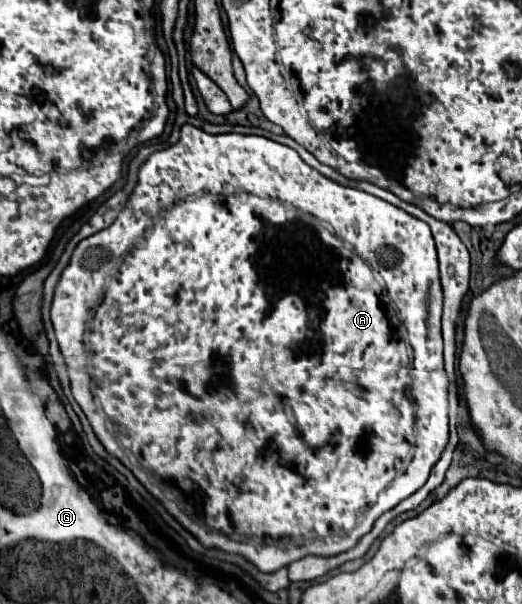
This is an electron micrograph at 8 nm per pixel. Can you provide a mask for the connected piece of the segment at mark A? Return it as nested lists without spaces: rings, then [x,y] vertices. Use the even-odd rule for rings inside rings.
[[[185,123],[185,125],[181,127],[181,137],[179,137],[179,141],[177,141],[175,145],[171,145],[171,147],[167,147],[167,149],[163,149],[163,151],[151,153],[151,155],[147,157],[147,161],[139,167],[137,185],[133,187],[133,191],[131,191],[131,195],[129,195],[125,207],[123,207],[121,213],[117,215],[117,219],[115,219],[109,227],[105,227],[103,231],[99,231],[99,233],[95,233],[95,235],[83,239],[83,241],[73,249],[71,261],[69,261],[69,265],[63,269],[61,279],[59,279],[59,283],[57,283],[57,287],[55,287],[55,293],[53,293],[51,323],[53,323],[53,331],[55,331],[55,337],[57,337],[57,343],[59,343],[59,351],[61,351],[63,359],[65,359],[65,365],[67,365],[69,381],[71,381],[71,393],[73,393],[75,401],[81,405],[83,413],[87,415],[87,419],[89,419],[89,423],[91,423],[91,427],[93,427],[97,439],[99,439],[101,445],[105,447],[105,451],[107,451],[109,455],[117,457],[127,469],[131,469],[133,475],[139,479],[139,483],[141,483],[141,485],[143,485],[143,487],[145,487],[145,489],[147,489],[147,491],[149,491],[149,493],[151,493],[151,495],[153,495],[153,497],[173,515],[173,517],[175,517],[175,521],[187,529],[203,547],[207,547],[207,549],[221,549],[221,551],[227,551],[227,553],[237,553],[237,555],[241,555],[241,557],[249,557],[249,555],[251,555],[249,561],[251,561],[259,571],[269,573],[269,571],[277,571],[277,569],[281,569],[281,567],[287,567],[289,563],[303,559],[303,557],[307,557],[307,555],[331,557],[331,555],[339,555],[339,553],[343,553],[343,551],[349,551],[351,547],[355,547],[355,543],[357,543],[365,533],[371,531],[375,519],[377,519],[381,513],[393,509],[399,501],[407,499],[407,497],[413,495],[417,489],[421,489],[421,487],[425,485],[425,481],[427,481],[427,477],[429,477],[433,465],[439,461],[439,457],[441,457],[441,453],[443,453],[443,449],[445,449],[445,445],[447,445],[447,439],[449,439],[449,427],[447,427],[447,387],[449,387],[449,379],[447,379],[445,369],[443,369],[441,303],[439,303],[439,301],[437,301],[437,303],[431,303],[431,297],[429,297],[429,289],[435,287],[437,283],[439,283],[439,269],[437,269],[435,241],[433,241],[433,235],[431,235],[429,225],[425,225],[423,221],[411,217],[411,215],[405,213],[405,211],[399,211],[397,207],[391,207],[389,203],[381,201],[379,197],[373,197],[373,195],[369,195],[369,193],[365,193],[365,191],[359,191],[359,189],[355,189],[355,187],[339,185],[337,181],[333,181],[333,179],[321,175],[319,171],[315,171],[313,167],[309,167],[307,163],[303,163],[301,157],[297,155],[297,151],[293,151],[293,149],[281,145],[281,143],[275,143],[275,141],[271,141],[271,139],[257,137],[257,135],[239,135],[239,133],[209,135],[209,133],[205,133],[205,131],[197,129],[197,127],[193,127],[191,123]],[[101,289],[103,289],[103,299],[101,299],[99,305],[95,305],[95,309],[89,313],[89,307],[99,299]],[[83,337],[85,337],[85,369],[83,369]],[[107,419],[109,419],[111,423],[117,425],[117,437],[115,437],[117,441],[113,441],[113,431],[107,427]],[[159,482],[163,483],[170,492],[172,492],[173,488],[178,489],[179,487],[179,489],[187,495],[187,499],[193,501],[195,507],[201,509],[203,521],[200,522],[194,516],[191,516],[191,513],[186,513],[183,507],[179,507],[179,501],[181,501],[181,499],[173,499],[171,493],[169,493],[169,497],[159,497]],[[237,535],[239,535],[239,539],[243,539],[243,541],[251,541],[255,547],[237,547],[237,541],[229,539],[229,537],[237,537]]]

